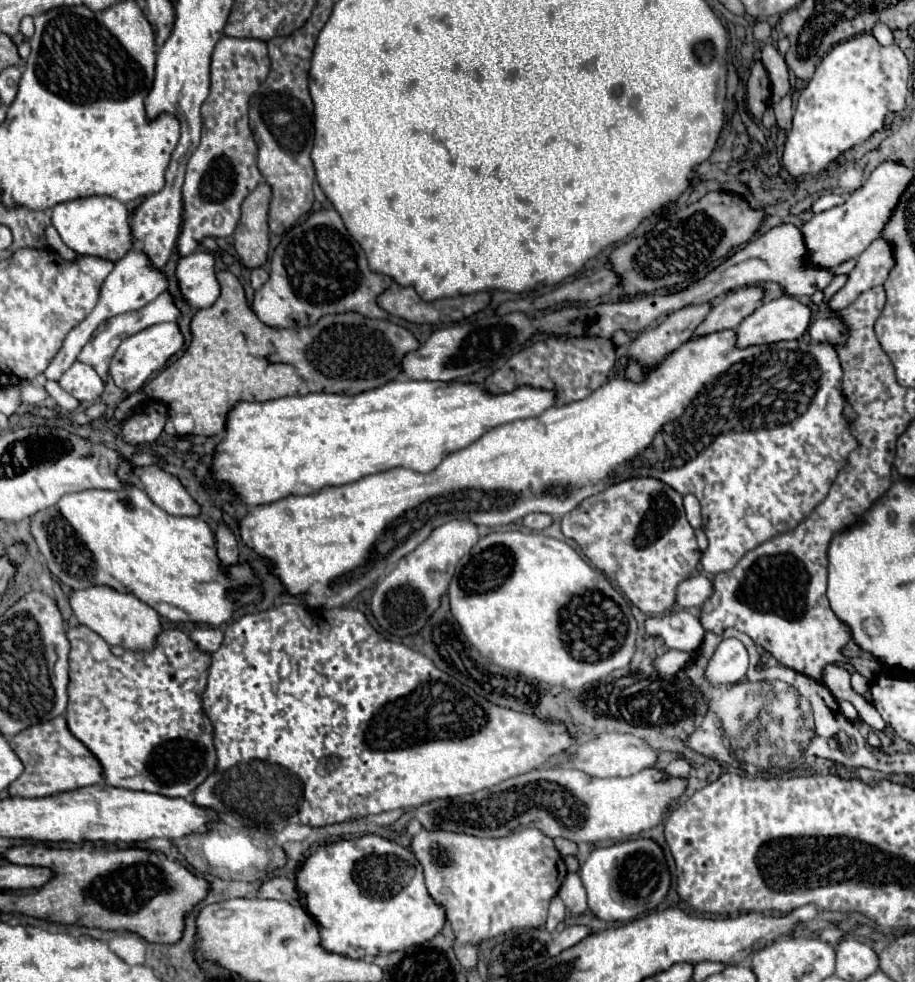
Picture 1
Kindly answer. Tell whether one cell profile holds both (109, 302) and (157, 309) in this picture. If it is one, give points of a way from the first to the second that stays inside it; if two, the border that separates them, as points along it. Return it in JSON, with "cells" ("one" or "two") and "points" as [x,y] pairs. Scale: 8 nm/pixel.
{"cells":"two","points":[[106,322],[106,320],[118,314],[138,310],[138,308],[142,308],[142,306],[146,306],[146,304],[155,300],[160,294],[167,292]]}

